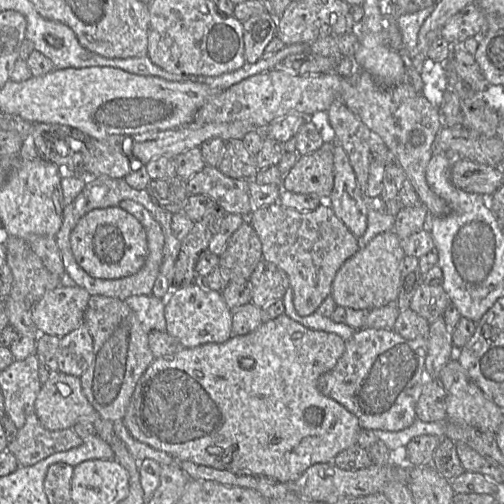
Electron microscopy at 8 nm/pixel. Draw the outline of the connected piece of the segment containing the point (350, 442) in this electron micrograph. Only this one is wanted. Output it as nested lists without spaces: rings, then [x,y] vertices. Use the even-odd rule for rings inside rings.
[[[283,313],[271,321],[262,323],[251,333],[241,336],[233,334],[224,343],[207,343],[193,348],[181,347],[173,355],[155,358],[150,364],[136,384],[122,422],[134,439],[168,453],[176,462],[190,461],[218,470],[264,477],[279,483],[293,483],[312,465],[330,463],[340,452],[357,444],[361,430],[358,418],[337,401],[323,395],[317,386],[319,377],[334,368],[345,351],[345,345],[346,341],[337,334],[307,328]],[[243,357],[252,358],[253,365],[242,368],[240,360]]]

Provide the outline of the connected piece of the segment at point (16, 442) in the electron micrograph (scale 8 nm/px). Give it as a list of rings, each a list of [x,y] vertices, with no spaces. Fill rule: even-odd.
[[[31,413],[7,450],[14,455],[19,466],[31,466],[52,454],[78,447],[83,442],[72,428],[48,430],[37,415]]]

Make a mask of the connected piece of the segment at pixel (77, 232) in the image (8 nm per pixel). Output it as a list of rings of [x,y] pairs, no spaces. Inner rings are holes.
[[[119,206],[94,209],[85,214],[70,235],[72,253],[90,276],[118,279],[138,272],[148,255],[147,235],[142,224]]]

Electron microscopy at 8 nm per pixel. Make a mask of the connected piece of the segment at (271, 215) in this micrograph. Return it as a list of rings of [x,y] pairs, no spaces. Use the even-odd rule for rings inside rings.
[[[323,202],[315,210],[299,212],[274,203],[254,209],[248,217],[261,244],[263,259],[279,266],[288,276],[297,313],[308,316],[331,295],[336,273],[358,250],[358,238]]]

